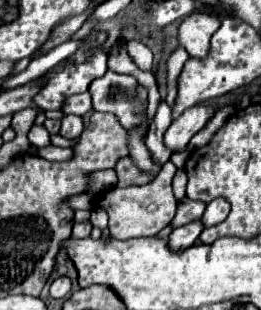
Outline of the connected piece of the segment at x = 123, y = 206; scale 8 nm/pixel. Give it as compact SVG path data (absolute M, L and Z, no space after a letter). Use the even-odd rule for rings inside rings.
M166 162L152 184L146 186L132 186L132 188L110 188L100 196L100 204L108 216L108 230L110 236L118 240L128 238L140 238L140 236L156 236L164 226L168 226L176 214L178 200L172 194L172 178L176 174L176 166L172 162Z

